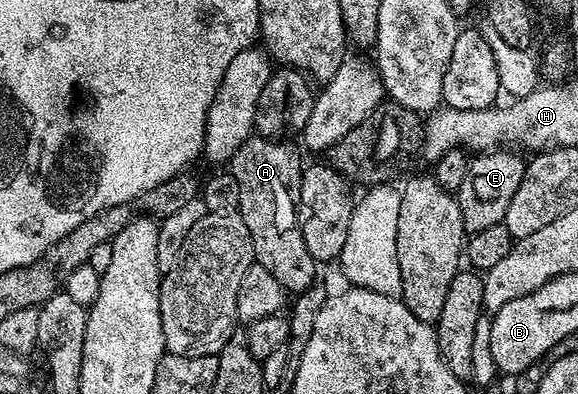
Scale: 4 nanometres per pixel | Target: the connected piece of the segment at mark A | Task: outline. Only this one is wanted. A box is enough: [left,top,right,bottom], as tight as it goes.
[230,134,318,294]

